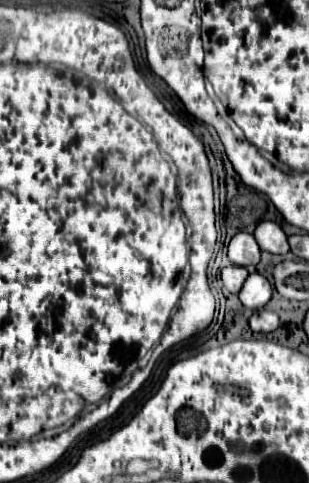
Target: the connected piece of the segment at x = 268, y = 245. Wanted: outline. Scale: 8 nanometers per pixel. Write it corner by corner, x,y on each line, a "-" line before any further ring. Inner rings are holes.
261,221
255,229
255,239
263,251
277,253
277,255
287,255
289,253
289,243
287,235
275,221

